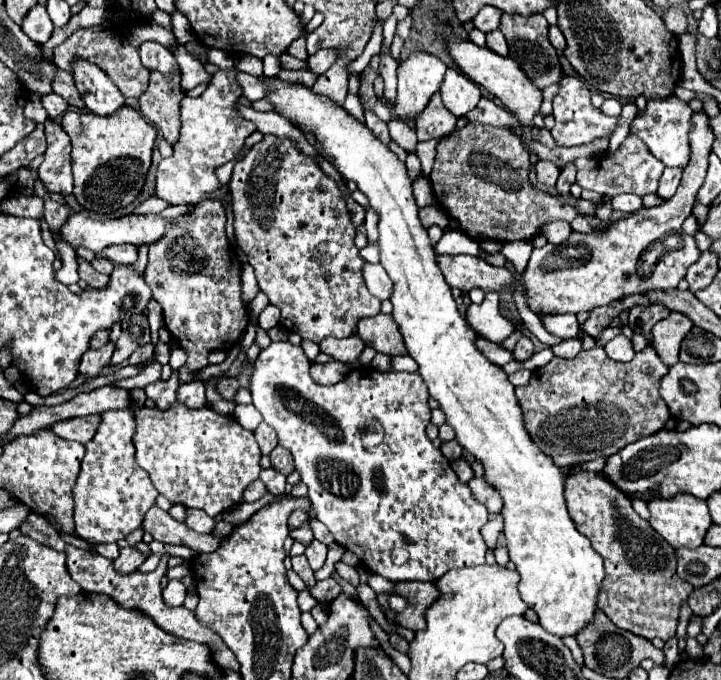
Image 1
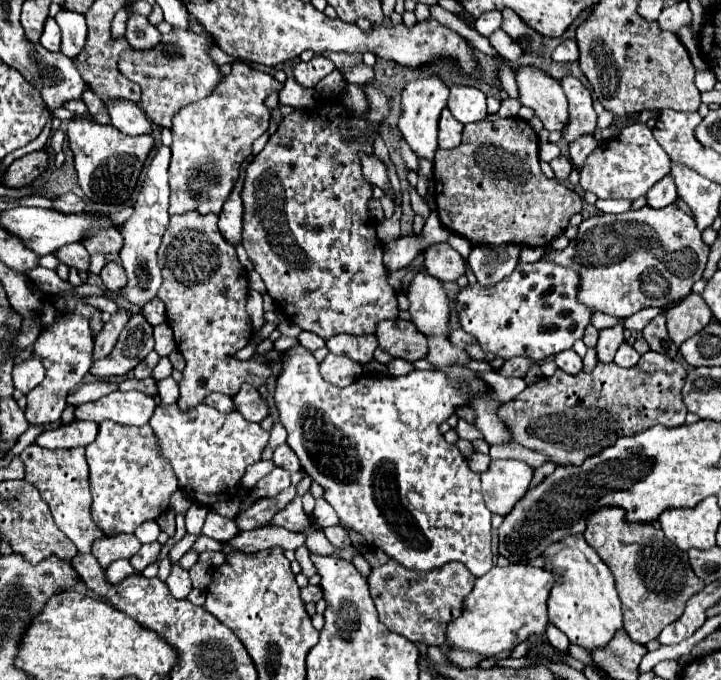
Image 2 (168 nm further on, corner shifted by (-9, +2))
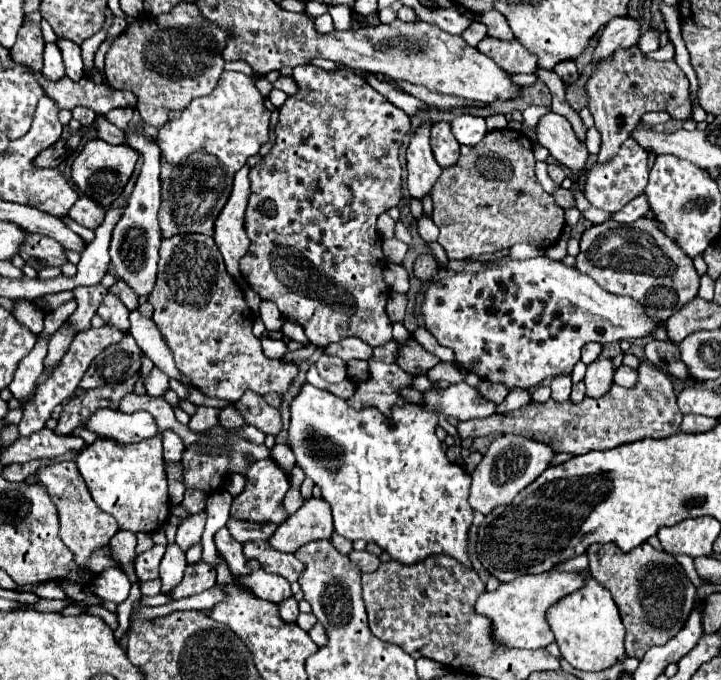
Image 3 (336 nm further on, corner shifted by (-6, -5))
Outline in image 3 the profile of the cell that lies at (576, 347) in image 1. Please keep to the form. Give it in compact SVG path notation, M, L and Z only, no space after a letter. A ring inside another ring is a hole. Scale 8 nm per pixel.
M557 376L551 382L551 398L555 402L567 402L571 394L571 376Z

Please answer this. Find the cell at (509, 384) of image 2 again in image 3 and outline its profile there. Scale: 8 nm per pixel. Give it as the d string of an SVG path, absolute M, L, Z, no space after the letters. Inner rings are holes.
M465 382L453 384L445 390L431 388L423 394L423 398L425 406L409 402L401 408L393 408L395 424L389 424L377 408L355 410L347 406L343 398L305 384L299 396L291 402L289 446L297 458L297 464L323 490L323 498L331 504L337 534L349 540L375 542L393 560L405 566L411 566L431 554L447 554L465 566L471 566L467 558L467 530L473 522L473 510L467 502L471 476L459 464L447 460L435 436L435 428L441 416L453 416L457 420L487 418L495 414L495 404L483 400L479 392Z

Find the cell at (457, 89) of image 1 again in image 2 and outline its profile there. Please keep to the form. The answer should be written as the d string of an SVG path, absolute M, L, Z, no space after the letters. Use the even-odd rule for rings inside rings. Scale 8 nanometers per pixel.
M456 83L450 87L448 109L460 123L476 123L486 117L486 93L472 85Z

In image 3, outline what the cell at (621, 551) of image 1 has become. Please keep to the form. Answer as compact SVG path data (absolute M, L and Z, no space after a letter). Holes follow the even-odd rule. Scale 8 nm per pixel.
M645 542L631 552L621 552L615 544L593 544L587 556L591 576L611 592L619 608L627 630L627 656L641 660L651 646L667 644L685 626L695 604L695 586L671 554L659 552Z

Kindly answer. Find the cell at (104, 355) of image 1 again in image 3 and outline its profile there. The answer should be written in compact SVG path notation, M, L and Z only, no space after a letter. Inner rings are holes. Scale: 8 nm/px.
M109 292L103 298L103 302L97 308L97 314L105 320L105 324L115 326L119 330L129 330L129 310L115 294Z

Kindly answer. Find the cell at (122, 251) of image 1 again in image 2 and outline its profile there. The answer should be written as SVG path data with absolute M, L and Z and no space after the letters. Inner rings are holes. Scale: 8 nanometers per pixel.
M98 231L98 233L88 233L88 237L82 243L90 255L102 253L102 255L118 255L122 237L118 231Z

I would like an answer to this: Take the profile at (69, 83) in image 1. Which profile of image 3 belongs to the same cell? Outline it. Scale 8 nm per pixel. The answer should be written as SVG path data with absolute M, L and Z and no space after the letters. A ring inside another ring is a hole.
M97 116L97 136L101 140L105 140L107 144L115 144L115 146L121 146L121 144L127 144L125 142L125 132L119 130L117 126L113 126L105 116Z

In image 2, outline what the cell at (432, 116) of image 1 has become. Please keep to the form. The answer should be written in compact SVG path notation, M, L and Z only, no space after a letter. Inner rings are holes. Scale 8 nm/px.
M446 107L442 111L442 117L440 117L440 131L438 131L438 145L442 149L452 149L456 145L460 145L460 135L462 135L462 127L460 123L456 123L456 119L452 117L450 109Z

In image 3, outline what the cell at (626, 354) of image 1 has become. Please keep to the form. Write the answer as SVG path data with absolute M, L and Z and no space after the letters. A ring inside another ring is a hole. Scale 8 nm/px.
M621 366L617 372L615 372L615 384L617 386L623 386L623 388L633 388L637 384L637 370L629 368L629 366Z

